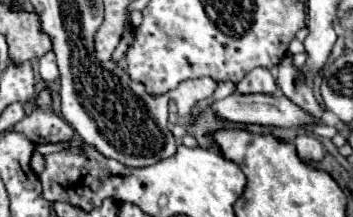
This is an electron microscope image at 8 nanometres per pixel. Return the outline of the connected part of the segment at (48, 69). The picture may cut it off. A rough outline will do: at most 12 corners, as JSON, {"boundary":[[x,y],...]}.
{"boundary":[[49,50],[39,60],[43,80],[57,80],[55,52]]}

